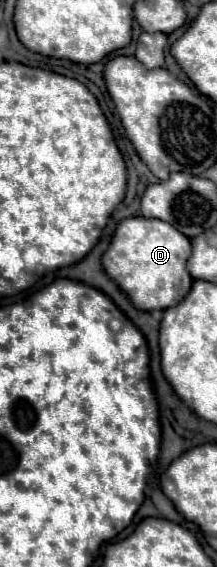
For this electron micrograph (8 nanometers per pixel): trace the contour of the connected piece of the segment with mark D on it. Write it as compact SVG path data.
M129 217L117 225L111 245L101 257L101 263L105 273L121 287L121 291L139 311L153 311L169 309L189 293L193 285L193 279L185 267L189 253L189 239L173 229L173 225L157 219Z

